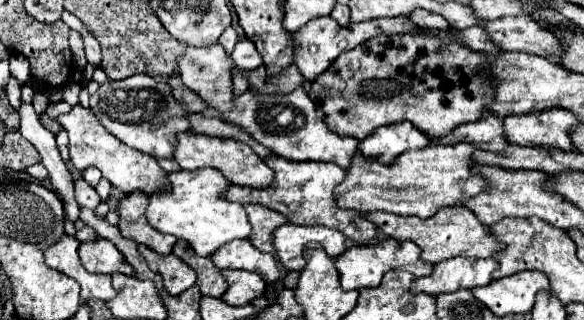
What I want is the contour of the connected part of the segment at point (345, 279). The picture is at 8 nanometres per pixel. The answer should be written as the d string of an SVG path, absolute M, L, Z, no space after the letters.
M379 239L373 245L353 245L343 255L335 259L335 265L341 275L341 287L345 291L349 289L363 289L363 287L377 287L383 279L383 275L389 269L405 269L413 273L415 277L427 277L433 273L431 263L423 263L419 259L419 247L411 241L395 241L395 239Z

